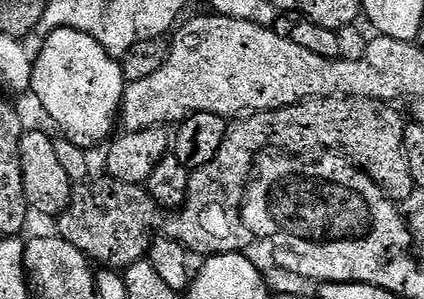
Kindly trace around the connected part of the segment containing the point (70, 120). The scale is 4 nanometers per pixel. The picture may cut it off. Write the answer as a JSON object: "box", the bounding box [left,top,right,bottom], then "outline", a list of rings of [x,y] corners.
{"box":[30,27,126,151],"outline":[[[63,27],[49,32],[45,39],[33,62],[30,91],[54,118],[63,138],[90,151],[106,143],[116,129],[126,86],[123,66],[98,41],[80,30]]]}

